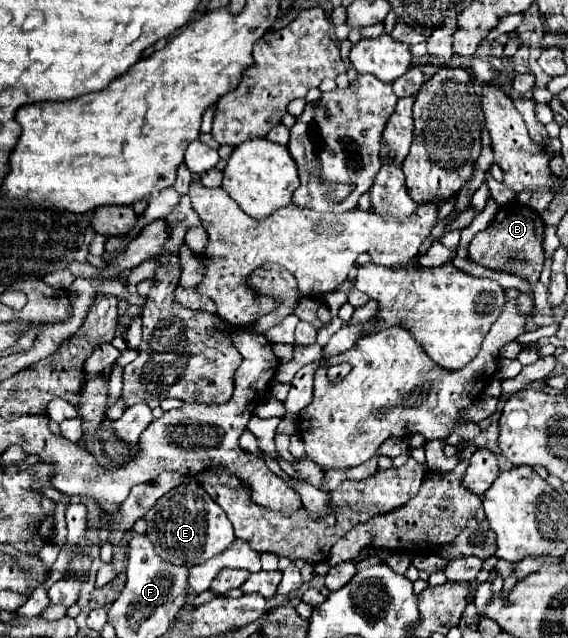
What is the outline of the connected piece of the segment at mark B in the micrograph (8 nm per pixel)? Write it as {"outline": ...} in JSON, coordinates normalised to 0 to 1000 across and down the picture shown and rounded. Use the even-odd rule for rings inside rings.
{"outline":[[[900,317],[893,323],[882,323],[879,332],[871,335],[864,354],[847,361],[829,376],[826,404],[857,417],[857,420],[868,420],[868,423],[882,423],[882,414],[886,414],[882,408],[889,408],[889,426],[921,433],[935,445],[945,442],[949,429],[952,429],[952,420],[956,420],[956,408],[960,408],[960,401],[956,401],[956,345],[952,345],[952,339],[938,326],[921,323],[914,317]],[[893,395],[914,395],[914,398],[921,398],[921,408],[914,408],[914,404],[889,408]]]}

